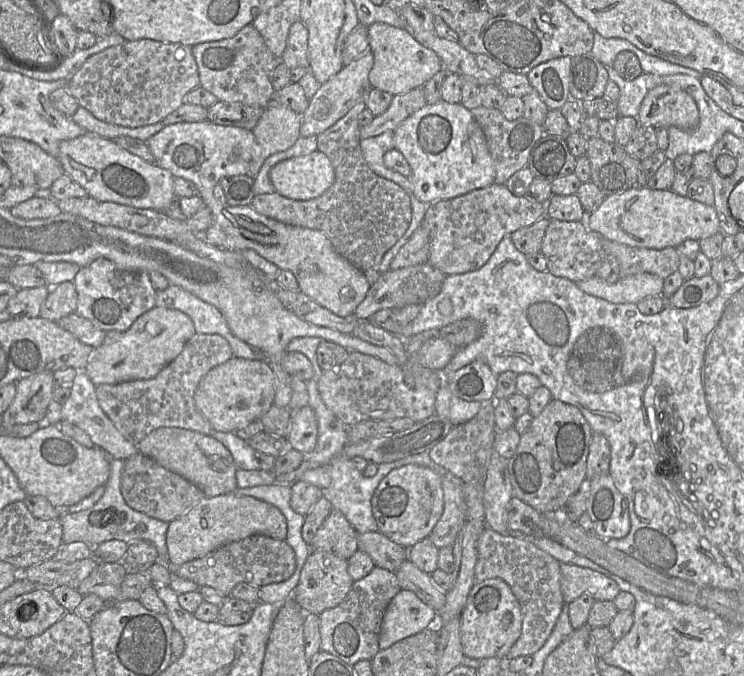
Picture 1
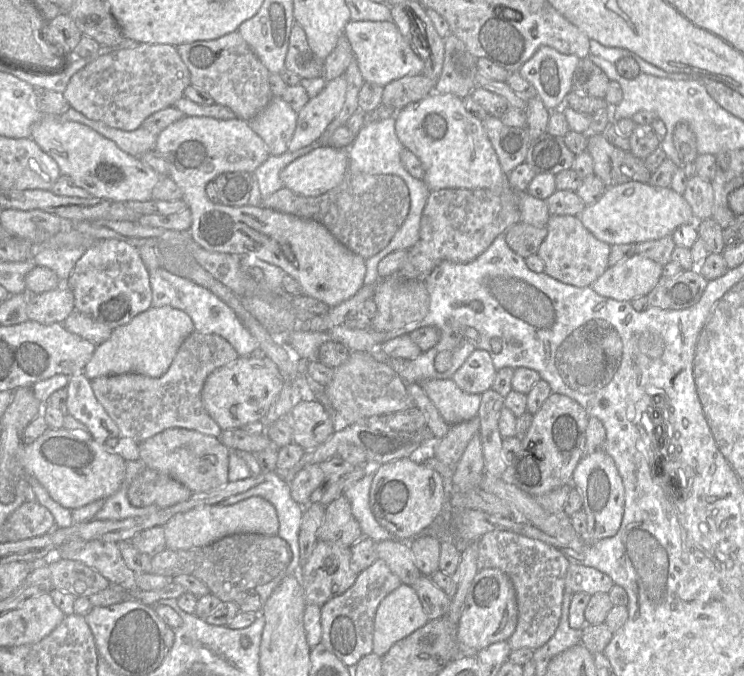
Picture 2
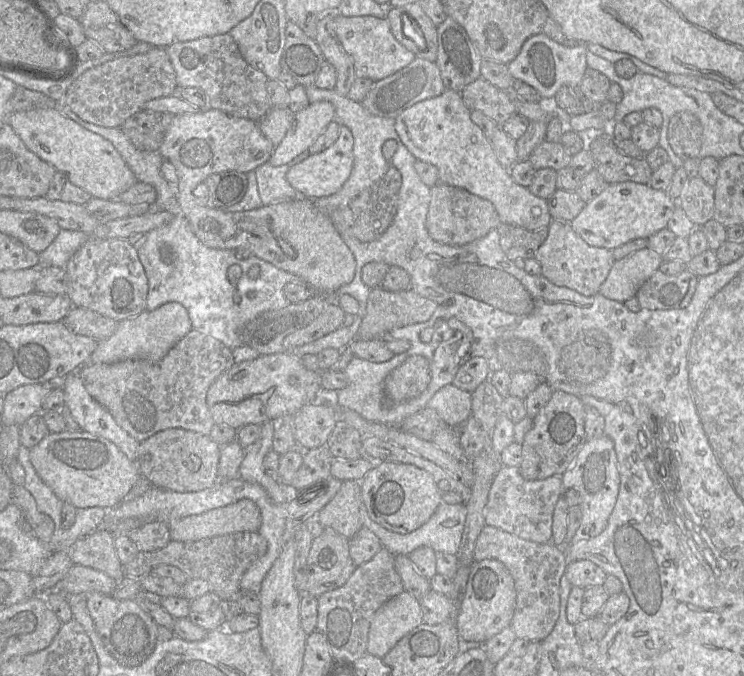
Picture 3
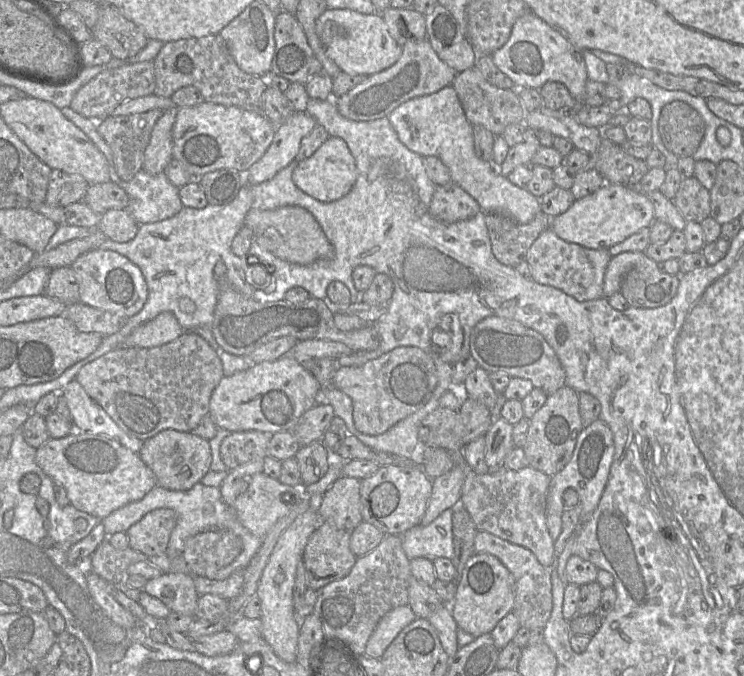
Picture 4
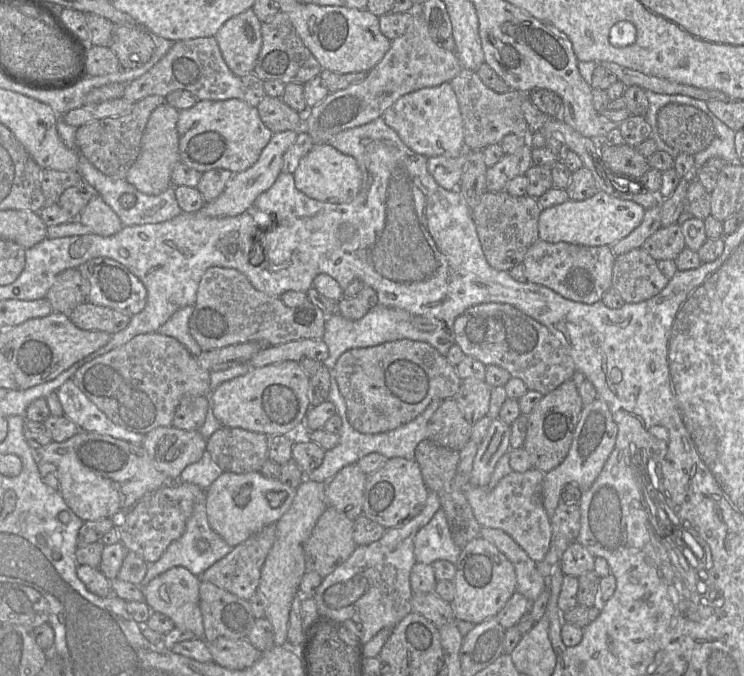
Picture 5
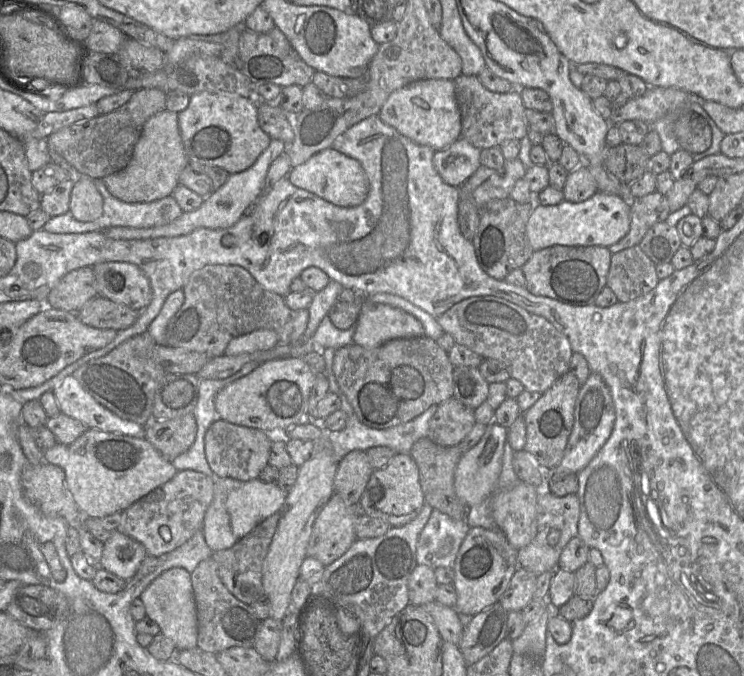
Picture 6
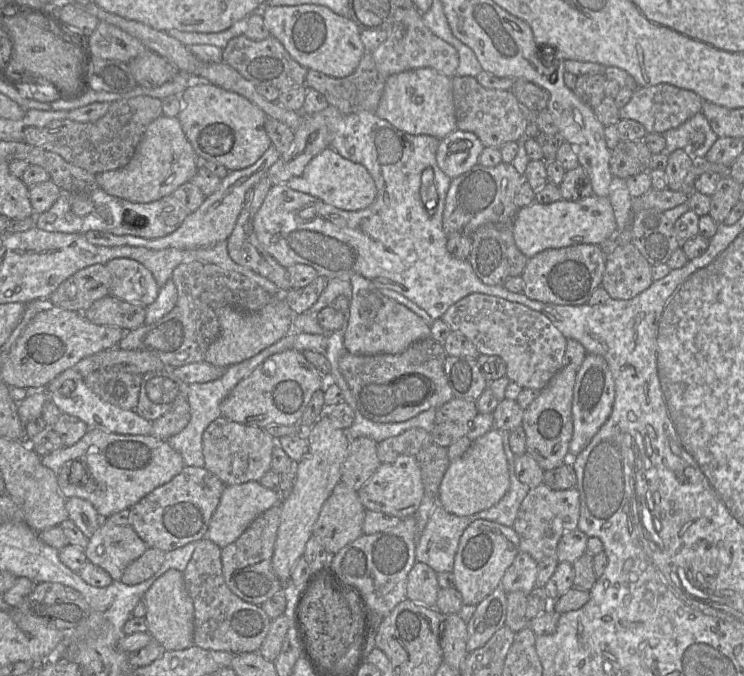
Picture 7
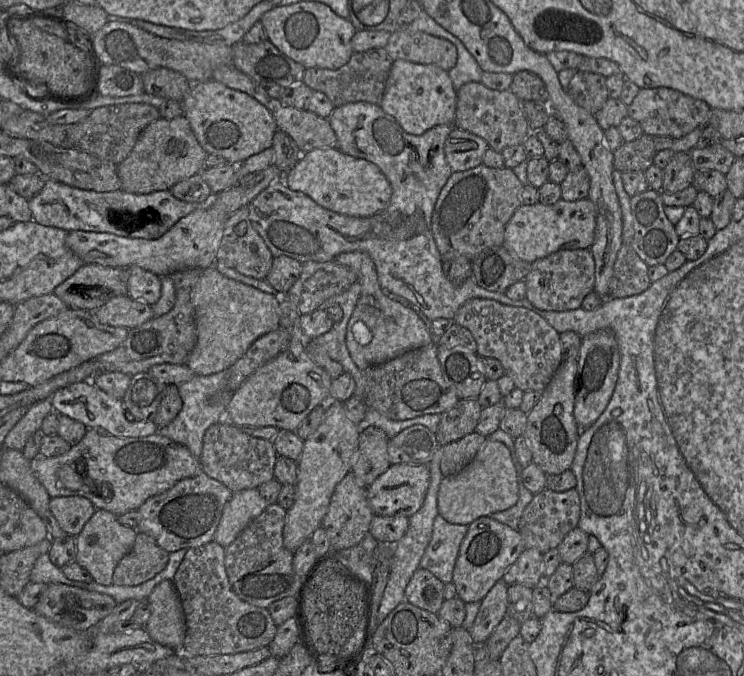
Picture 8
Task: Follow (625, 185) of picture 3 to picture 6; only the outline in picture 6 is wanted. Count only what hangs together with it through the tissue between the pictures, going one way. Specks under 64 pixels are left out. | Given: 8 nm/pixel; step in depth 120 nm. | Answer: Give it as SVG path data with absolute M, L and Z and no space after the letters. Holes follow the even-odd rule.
M597 191L589 199L572 203L566 200L555 205L536 204L526 224L526 234L534 251L553 245L610 247L630 229L630 198L624 194Z

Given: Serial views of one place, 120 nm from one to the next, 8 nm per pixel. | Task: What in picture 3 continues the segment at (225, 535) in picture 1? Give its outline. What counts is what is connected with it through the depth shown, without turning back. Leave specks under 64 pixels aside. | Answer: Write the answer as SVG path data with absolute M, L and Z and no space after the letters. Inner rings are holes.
M242 499L224 507L168 522L170 539L181 542L198 541L235 532L256 532L260 525L260 509L250 499Z

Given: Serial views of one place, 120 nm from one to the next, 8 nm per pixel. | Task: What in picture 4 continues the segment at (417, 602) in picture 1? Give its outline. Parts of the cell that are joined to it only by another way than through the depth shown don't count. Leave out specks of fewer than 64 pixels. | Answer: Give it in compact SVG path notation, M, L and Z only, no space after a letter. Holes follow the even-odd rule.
M409 604L389 611L379 621L368 639L364 655L380 659L398 634L416 618Z

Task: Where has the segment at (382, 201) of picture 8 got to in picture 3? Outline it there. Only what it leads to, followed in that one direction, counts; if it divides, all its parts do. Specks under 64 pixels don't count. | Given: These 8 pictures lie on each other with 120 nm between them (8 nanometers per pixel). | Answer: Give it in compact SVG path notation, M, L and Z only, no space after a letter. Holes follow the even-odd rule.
M346 126L340 127L336 142L322 152L310 155L291 167L286 179L288 183L308 199L327 197L336 193L349 178L353 168L353 135Z

